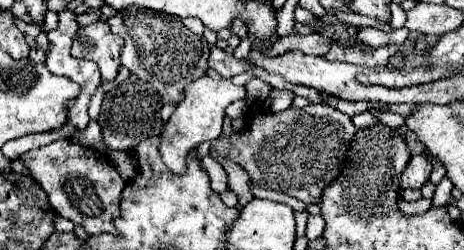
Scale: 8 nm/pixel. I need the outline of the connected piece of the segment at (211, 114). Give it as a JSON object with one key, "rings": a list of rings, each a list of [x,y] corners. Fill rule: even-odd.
{"rings":[[[208,75],[192,81],[192,85],[186,89],[186,97],[178,103],[176,111],[172,113],[172,117],[166,121],[164,131],[160,135],[160,155],[162,161],[166,163],[166,167],[172,173],[184,175],[186,169],[186,157],[192,149],[196,149],[200,143],[204,141],[214,141],[216,137],[220,137],[222,133],[222,119],[224,119],[224,111],[230,103],[244,99],[246,97],[246,89],[244,87],[236,87],[232,85],[230,79],[210,79]]]}

